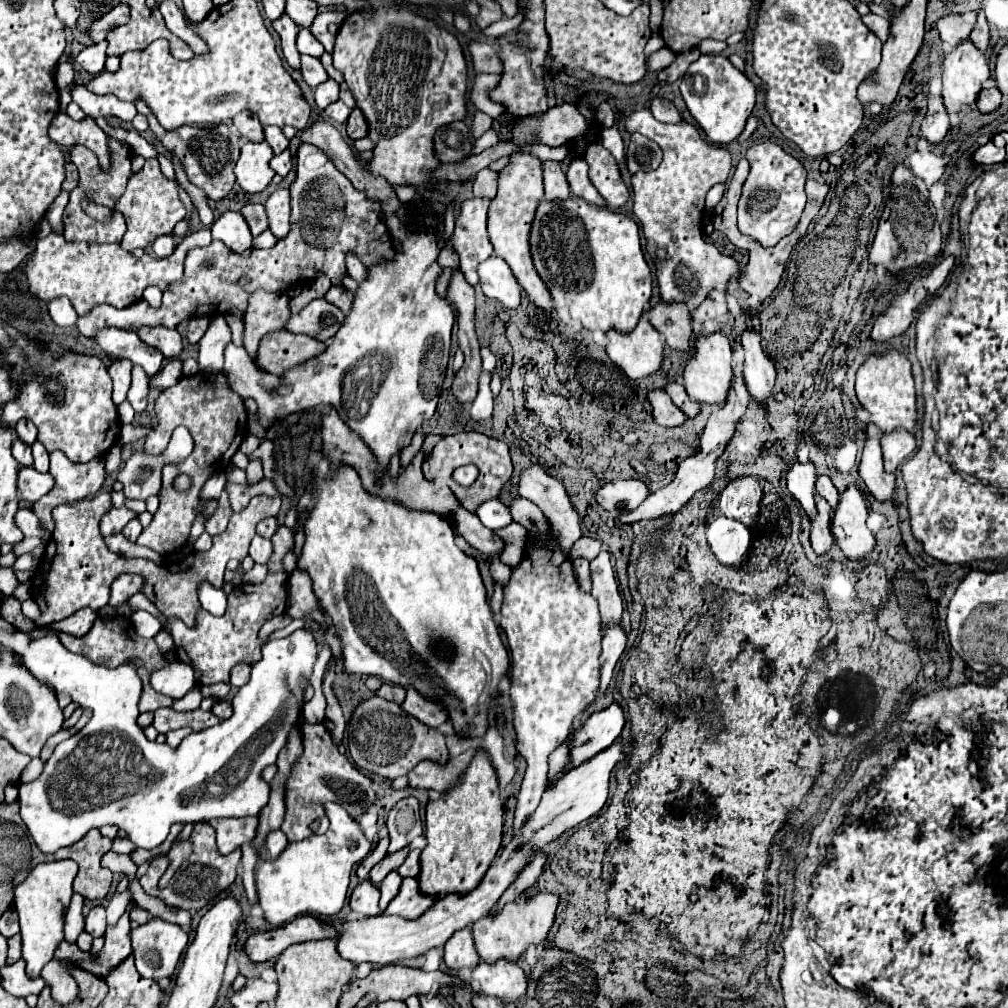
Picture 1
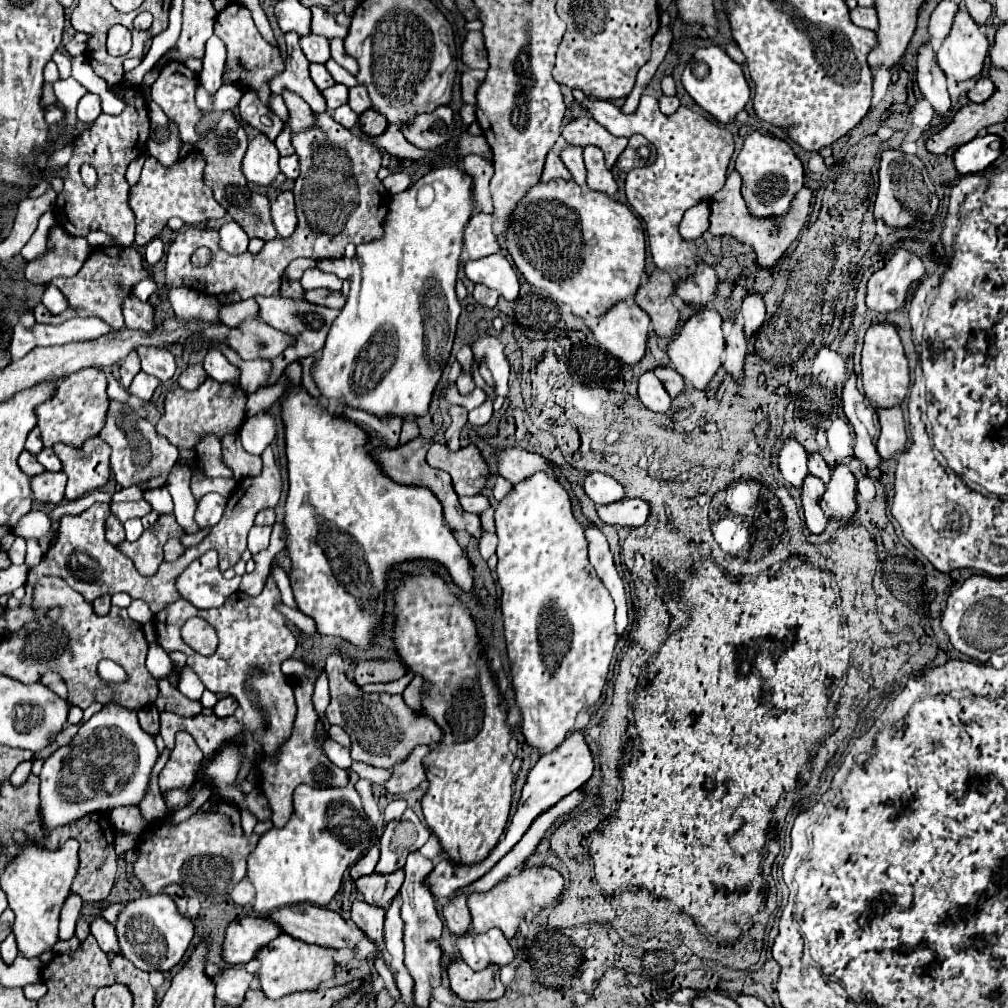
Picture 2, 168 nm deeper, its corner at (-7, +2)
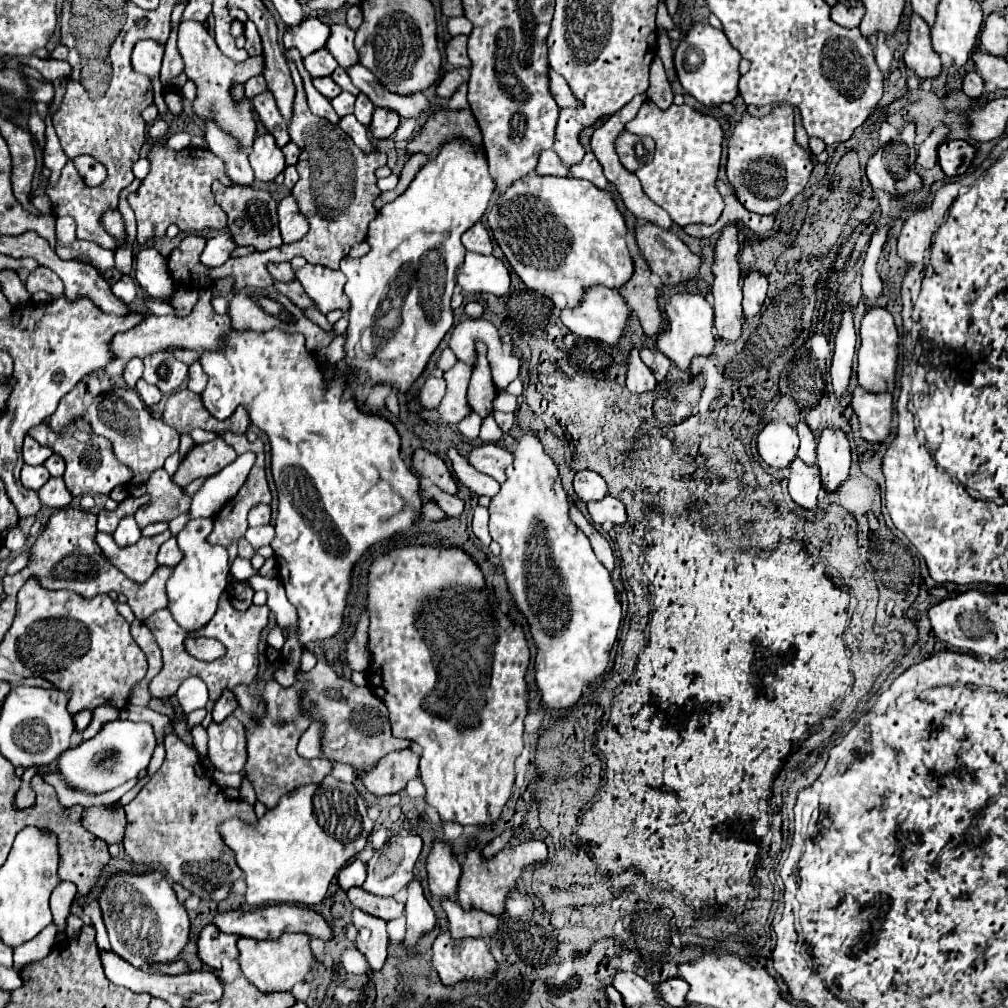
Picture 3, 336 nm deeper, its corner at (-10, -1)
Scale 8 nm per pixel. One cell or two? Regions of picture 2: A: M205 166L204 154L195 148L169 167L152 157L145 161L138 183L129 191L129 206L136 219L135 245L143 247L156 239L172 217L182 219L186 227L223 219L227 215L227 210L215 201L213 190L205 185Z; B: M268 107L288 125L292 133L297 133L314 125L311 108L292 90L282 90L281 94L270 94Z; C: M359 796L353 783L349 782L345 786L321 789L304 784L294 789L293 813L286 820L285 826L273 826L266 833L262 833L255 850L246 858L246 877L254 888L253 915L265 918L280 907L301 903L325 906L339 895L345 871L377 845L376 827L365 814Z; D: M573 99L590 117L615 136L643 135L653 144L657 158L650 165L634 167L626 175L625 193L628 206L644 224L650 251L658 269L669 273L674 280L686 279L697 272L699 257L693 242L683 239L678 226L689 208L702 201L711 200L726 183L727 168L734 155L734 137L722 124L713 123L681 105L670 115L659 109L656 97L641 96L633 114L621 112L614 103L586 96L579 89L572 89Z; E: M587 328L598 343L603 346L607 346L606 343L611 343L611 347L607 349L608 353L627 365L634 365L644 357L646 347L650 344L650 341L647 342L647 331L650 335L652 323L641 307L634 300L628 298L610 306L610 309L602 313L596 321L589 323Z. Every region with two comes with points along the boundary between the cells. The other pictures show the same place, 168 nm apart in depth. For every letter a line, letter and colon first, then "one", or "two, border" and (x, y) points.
A: one
B: two, border (280, 94), (288, 110), (286, 123)
C: one
D: one
E: one

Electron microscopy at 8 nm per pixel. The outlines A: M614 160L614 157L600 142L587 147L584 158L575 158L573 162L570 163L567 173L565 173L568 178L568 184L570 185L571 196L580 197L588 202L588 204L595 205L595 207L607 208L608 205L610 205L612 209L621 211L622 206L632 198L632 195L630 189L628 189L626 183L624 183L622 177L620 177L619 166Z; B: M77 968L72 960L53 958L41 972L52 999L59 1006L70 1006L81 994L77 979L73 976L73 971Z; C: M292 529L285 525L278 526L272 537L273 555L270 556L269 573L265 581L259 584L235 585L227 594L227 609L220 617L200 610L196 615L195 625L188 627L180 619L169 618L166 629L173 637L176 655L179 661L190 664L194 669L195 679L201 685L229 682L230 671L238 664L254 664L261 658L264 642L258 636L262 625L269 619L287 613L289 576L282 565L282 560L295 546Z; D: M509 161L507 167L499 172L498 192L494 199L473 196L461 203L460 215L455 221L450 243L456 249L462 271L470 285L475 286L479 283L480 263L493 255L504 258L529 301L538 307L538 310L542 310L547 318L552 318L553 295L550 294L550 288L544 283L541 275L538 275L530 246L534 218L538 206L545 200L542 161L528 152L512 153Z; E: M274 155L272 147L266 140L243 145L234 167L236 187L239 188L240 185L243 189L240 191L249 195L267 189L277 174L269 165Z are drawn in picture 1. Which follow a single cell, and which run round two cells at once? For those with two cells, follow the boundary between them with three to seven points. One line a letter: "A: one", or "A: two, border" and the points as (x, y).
A: two, border (584, 158), (588, 165), (589, 181), (608, 204)
B: one
C: one
D: two, border (492, 199), (487, 211), (486, 229), (494, 254)
E: one

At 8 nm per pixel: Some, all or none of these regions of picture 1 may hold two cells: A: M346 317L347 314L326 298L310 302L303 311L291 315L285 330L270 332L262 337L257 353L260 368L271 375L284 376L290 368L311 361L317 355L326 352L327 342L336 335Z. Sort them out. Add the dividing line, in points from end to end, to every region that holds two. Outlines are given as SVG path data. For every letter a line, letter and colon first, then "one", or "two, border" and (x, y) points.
A: two, border (285, 330), (307, 334), (326, 342)

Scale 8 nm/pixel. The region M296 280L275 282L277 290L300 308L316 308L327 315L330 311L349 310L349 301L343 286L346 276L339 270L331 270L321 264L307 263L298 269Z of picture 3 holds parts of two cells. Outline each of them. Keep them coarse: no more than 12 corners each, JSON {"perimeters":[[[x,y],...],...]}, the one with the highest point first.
{"perimeters":[[[307,263],[295,273],[322,314],[349,310],[340,269]],[[297,279],[275,282],[274,290],[300,308],[316,308]]]}

